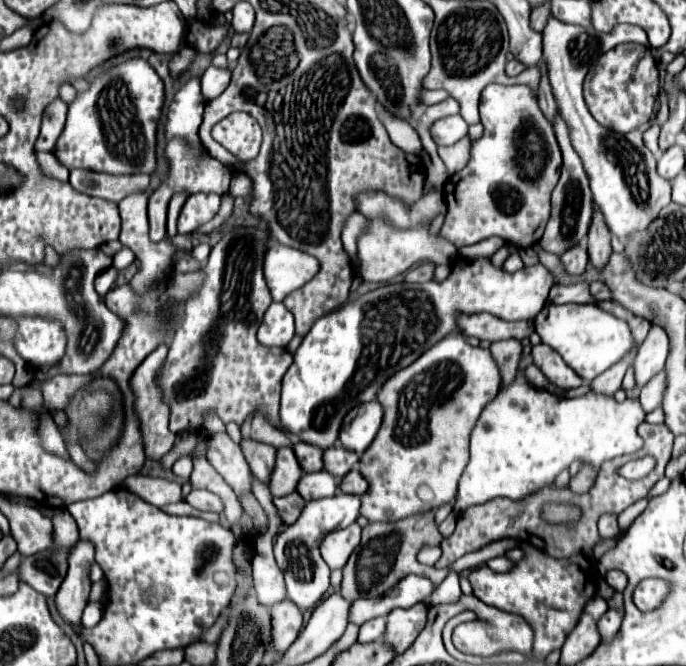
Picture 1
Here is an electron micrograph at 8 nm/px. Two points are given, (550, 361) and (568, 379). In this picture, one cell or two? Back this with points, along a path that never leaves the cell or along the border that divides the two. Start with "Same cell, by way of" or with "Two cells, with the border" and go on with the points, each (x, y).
Same cell, by way of (556, 370), (570, 377)

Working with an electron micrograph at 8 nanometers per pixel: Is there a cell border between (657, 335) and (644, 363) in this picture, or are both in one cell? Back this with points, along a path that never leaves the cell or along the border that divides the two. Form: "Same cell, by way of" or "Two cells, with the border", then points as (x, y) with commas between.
Same cell, by way of (658, 352)

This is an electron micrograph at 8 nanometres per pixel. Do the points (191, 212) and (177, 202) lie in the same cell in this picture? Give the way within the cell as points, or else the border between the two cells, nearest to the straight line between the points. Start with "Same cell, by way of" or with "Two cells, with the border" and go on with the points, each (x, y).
Two cells, with the border (177, 233), (177, 220), (180, 216), (180, 211), (182, 210), (182, 207), (184, 206), (184, 203), (186, 202), (186, 199), (189, 196)

